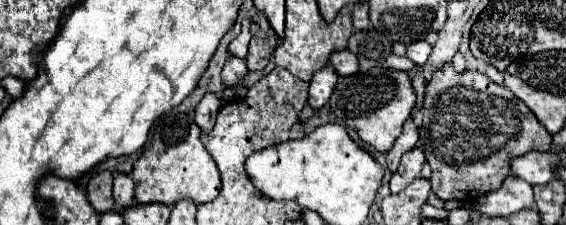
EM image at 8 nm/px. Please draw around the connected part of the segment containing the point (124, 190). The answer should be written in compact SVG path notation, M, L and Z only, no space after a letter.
M113 174L113 198L119 208L129 208L135 204L131 174Z

